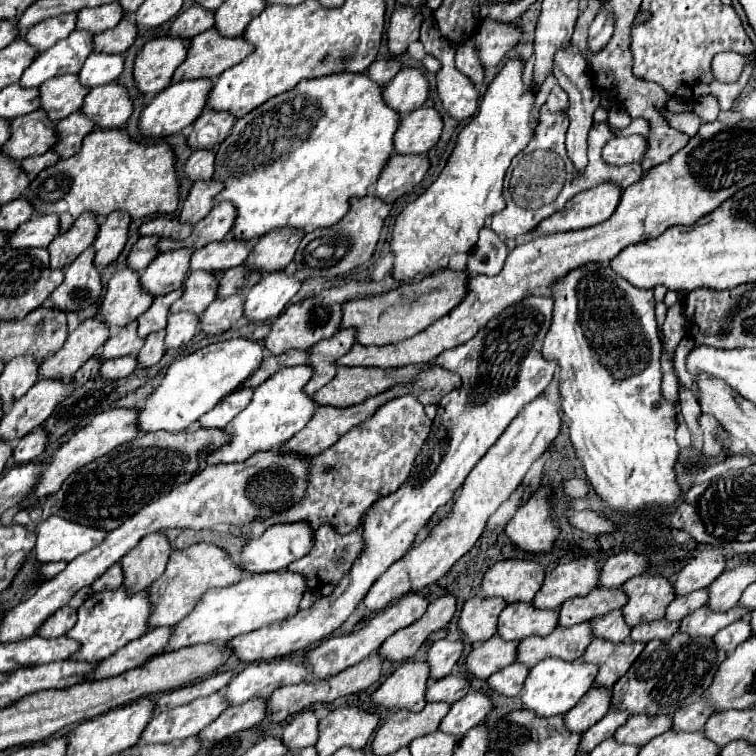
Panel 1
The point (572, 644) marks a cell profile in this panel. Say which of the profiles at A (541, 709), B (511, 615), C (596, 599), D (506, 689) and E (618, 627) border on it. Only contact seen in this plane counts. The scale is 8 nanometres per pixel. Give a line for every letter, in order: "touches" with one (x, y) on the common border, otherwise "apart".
A: touches (554, 657)
B: touches (538, 635)
C: touches (572, 625)
D: touches (522, 664)
E: touches (590, 630)

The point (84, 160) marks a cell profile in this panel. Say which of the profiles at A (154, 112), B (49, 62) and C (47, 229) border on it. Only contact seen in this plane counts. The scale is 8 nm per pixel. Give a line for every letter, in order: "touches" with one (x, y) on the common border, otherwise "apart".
A: touches (156, 140)
B: apart
C: touches (50, 214)

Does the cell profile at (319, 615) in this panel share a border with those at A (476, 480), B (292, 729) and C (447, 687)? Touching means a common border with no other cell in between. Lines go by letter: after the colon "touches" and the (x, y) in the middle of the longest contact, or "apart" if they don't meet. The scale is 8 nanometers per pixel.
A: touches (482, 456)
B: apart
C: apart

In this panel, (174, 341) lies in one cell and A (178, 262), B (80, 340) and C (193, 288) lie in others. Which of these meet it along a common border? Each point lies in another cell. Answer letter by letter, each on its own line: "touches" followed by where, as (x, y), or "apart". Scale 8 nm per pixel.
A: apart
B: apart
C: touches (184, 311)

